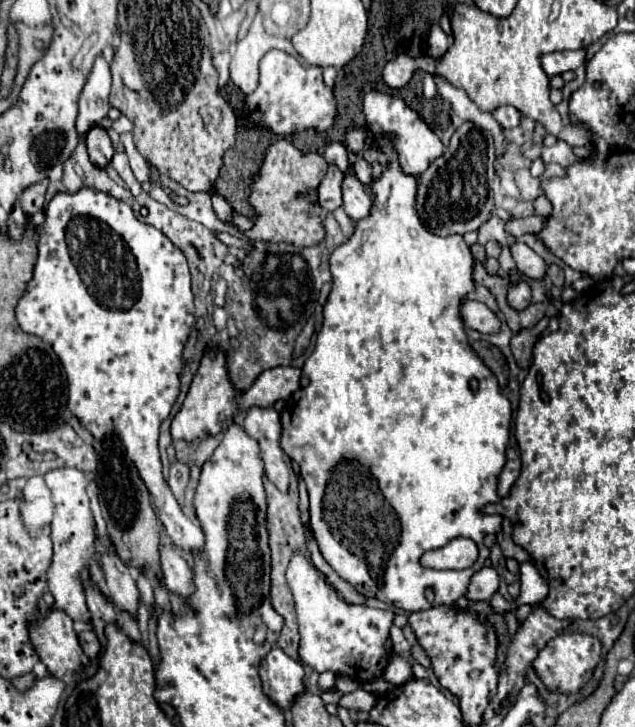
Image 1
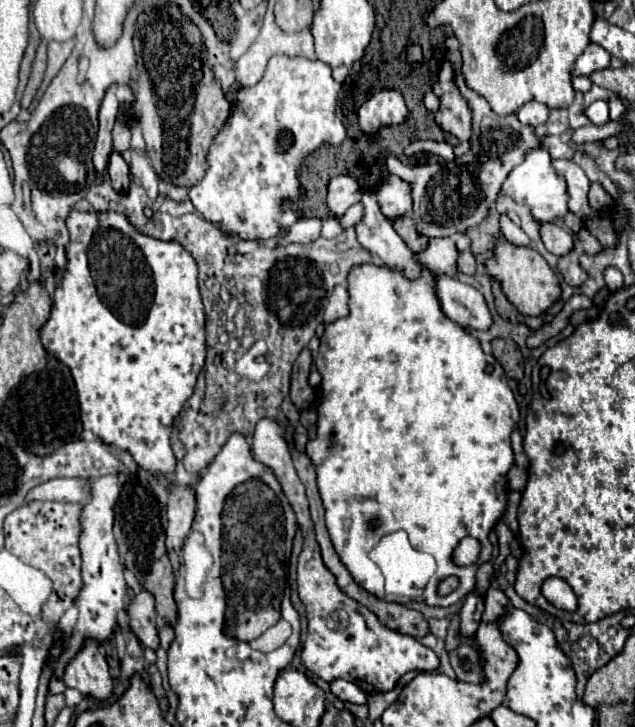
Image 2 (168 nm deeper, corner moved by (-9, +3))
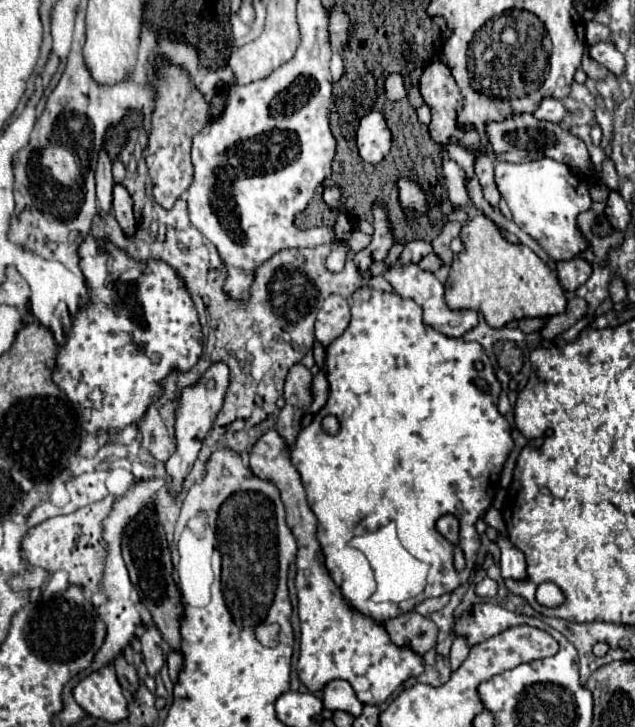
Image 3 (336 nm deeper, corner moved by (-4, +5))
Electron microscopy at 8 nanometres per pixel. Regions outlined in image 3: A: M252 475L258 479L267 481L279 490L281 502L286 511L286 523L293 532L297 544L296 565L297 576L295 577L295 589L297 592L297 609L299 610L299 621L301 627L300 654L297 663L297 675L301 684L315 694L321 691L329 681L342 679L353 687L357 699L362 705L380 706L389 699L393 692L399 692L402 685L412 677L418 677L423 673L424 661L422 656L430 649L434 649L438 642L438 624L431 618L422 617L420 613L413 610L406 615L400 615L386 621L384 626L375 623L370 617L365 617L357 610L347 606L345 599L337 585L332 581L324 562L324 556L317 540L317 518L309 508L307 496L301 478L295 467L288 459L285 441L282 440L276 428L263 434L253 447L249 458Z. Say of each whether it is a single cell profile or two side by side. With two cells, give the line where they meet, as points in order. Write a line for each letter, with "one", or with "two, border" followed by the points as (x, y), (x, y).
A: two, border (384, 626), (384, 631), (395, 644), (410, 648), (417, 655), (421, 656)

